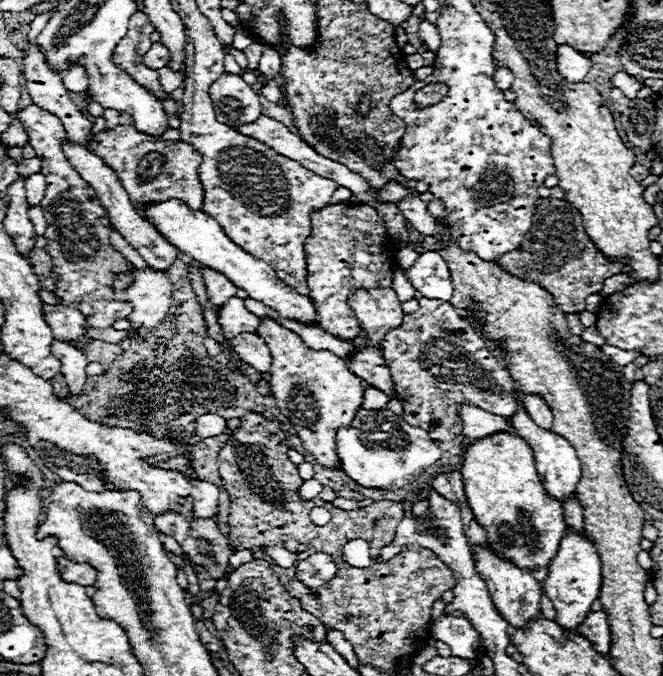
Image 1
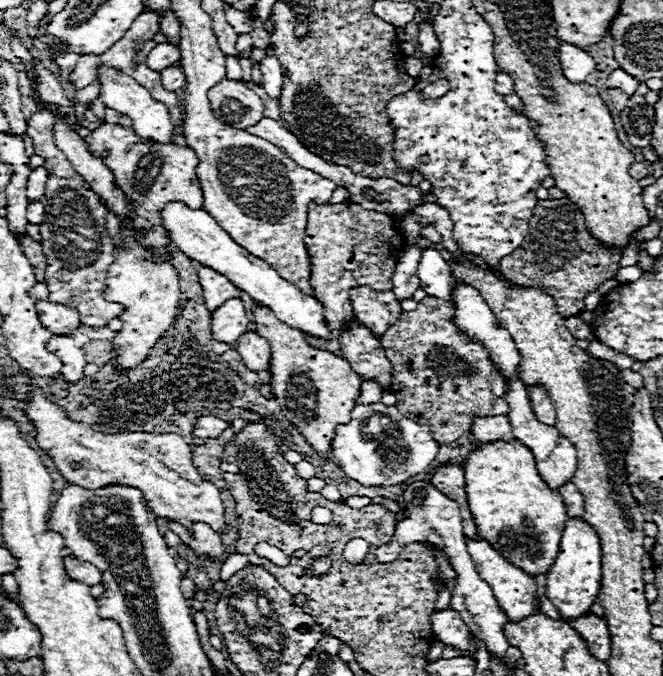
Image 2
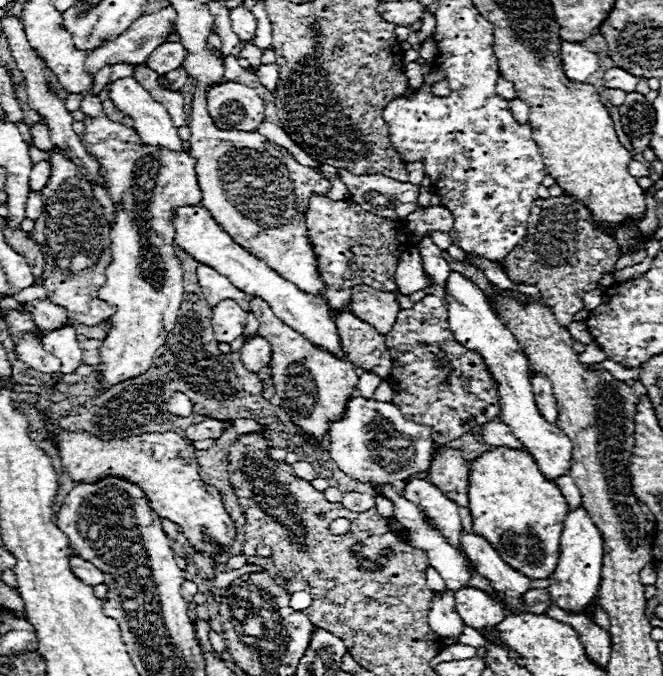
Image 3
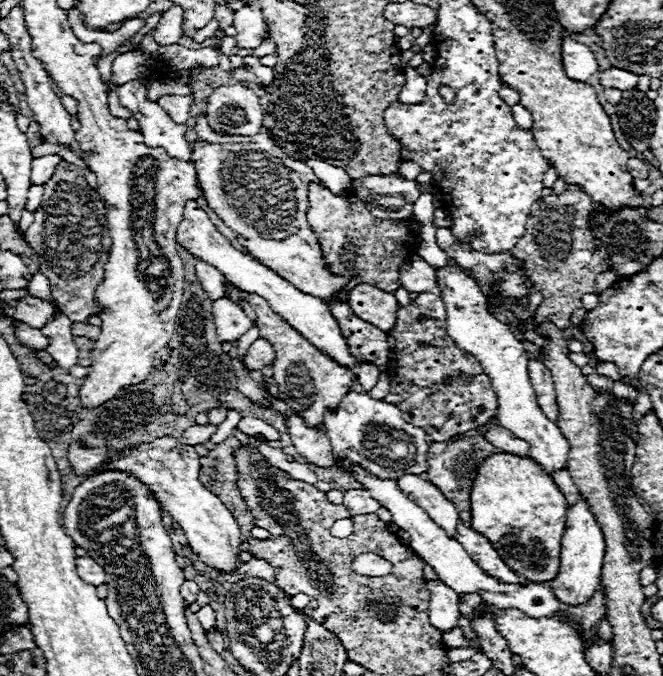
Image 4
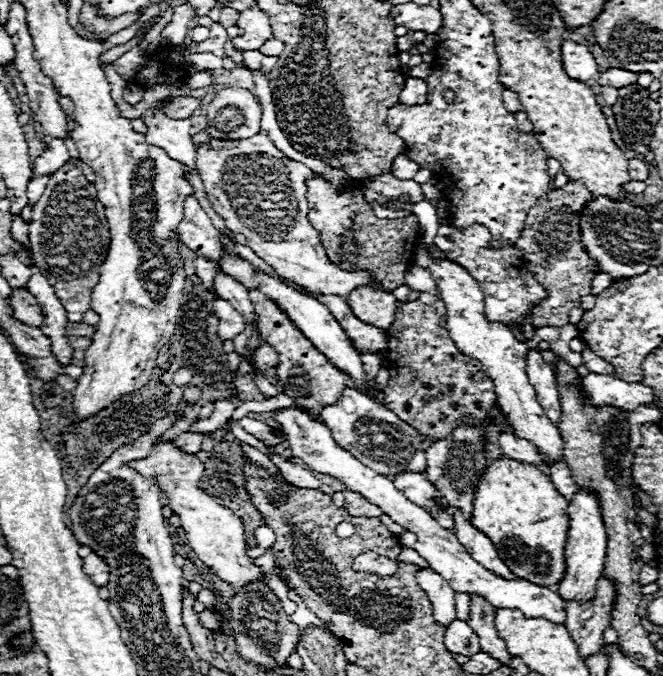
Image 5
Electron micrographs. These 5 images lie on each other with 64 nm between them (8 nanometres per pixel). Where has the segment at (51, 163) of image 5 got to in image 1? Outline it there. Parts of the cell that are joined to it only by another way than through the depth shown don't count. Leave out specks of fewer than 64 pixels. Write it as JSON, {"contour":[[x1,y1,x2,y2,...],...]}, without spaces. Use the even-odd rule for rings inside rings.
{"contour":[[38,172,38,174,32,174,30,178,24,180,26,182,26,200,28,200,28,206,38,206,44,198,44,190,46,190,46,178]]}

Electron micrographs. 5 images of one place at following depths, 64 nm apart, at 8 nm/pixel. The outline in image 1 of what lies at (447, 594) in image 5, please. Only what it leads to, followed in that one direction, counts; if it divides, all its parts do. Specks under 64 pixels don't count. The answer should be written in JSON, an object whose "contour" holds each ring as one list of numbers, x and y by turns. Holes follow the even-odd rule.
{"contour":[[450,614,440,616,432,626,432,636,436,640,444,640,450,646,452,656,460,656,464,660,476,660,484,650,480,634,462,616,460,618,454,618]]}

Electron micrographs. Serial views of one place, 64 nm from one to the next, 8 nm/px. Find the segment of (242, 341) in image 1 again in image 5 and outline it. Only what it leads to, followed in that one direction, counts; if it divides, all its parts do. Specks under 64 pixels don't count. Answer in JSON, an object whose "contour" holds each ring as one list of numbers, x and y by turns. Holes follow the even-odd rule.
{"contour":[[264,342,264,344,260,344,260,348,256,348,256,352,252,352,250,360,252,360,252,366,256,366,260,370,266,370,266,368,276,366,278,354,274,352,274,348,270,344]]}

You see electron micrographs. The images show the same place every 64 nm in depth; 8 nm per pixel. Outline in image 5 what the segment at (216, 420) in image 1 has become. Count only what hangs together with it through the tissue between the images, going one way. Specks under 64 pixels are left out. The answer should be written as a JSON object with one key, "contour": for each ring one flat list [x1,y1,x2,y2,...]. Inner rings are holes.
{"contour":[[182,432,178,440,174,440,174,444,178,448,182,448,184,452,192,452,196,454,200,450,200,444,204,438,208,438,210,434,196,434,196,432]]}

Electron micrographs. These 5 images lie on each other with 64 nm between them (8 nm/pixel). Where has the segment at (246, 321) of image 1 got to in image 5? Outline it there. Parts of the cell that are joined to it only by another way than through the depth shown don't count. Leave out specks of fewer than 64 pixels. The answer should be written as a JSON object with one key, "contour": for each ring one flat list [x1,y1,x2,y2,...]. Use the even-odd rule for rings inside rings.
{"contour":[[216,298,216,318,218,318,218,332,220,340,234,340,246,328,244,316,228,304,228,300]]}

